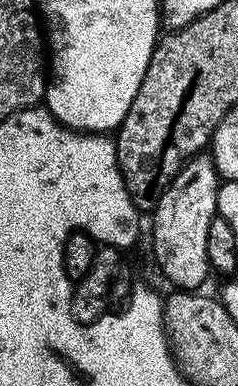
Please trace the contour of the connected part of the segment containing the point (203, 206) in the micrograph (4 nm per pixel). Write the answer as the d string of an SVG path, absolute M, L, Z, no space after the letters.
M196 156L184 164L177 176L165 188L157 208L150 215L151 246L155 249L155 262L159 270L172 282L172 287L195 292L211 270L206 256L210 222L217 216L217 196L221 179L210 157Z

